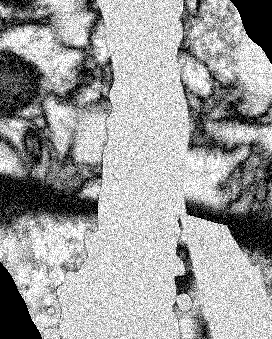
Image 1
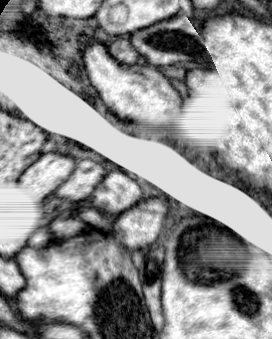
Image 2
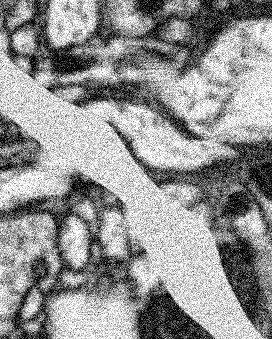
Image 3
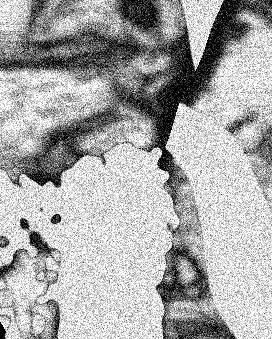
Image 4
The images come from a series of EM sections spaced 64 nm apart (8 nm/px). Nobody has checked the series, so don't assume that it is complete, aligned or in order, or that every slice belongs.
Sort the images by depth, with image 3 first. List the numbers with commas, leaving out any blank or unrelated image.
3, 1, 4, 2

